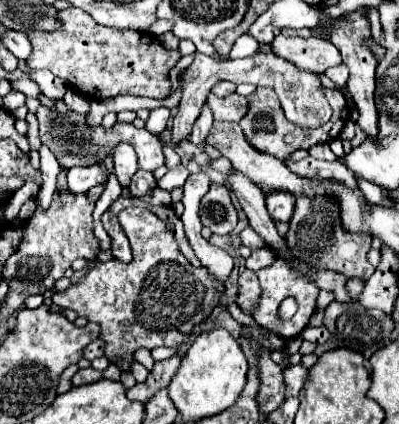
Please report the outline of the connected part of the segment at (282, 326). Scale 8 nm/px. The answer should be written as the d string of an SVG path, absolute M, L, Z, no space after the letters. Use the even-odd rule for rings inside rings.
M275 253L275 261L269 265L269 267L263 267L257 271L257 277L259 277L259 285L261 285L261 297L257 301L257 307L253 309L253 319L267 331L275 331L277 335L281 335L283 339L295 339L309 323L311 315L315 313L317 309L317 295L319 295L319 289L313 287L313 281L311 279L305 279L301 277L301 273L297 271L297 267L293 267L291 263L285 261L285 257L281 253ZM287 297L293 297L299 305L297 313L283 321L279 317L279 305L283 299Z

